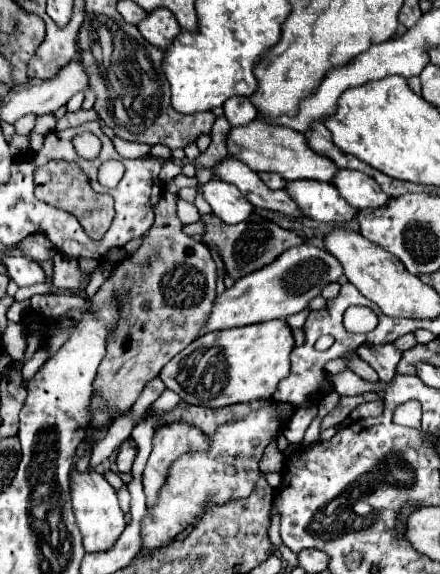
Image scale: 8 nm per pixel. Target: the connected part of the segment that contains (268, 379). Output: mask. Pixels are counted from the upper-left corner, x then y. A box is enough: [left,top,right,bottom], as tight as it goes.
[159,319,295,409]

